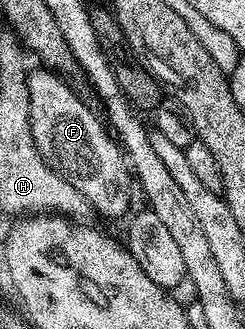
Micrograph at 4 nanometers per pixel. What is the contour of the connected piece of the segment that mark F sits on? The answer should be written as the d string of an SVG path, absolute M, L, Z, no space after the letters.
M38 67L35 73L33 70L27 81L32 139L42 158L57 171L59 177L68 179L68 183L80 191L91 210L94 208L102 217L125 218L131 212L132 170L119 142L108 132L103 118L101 121L62 82L65 80L59 74L45 67Z

